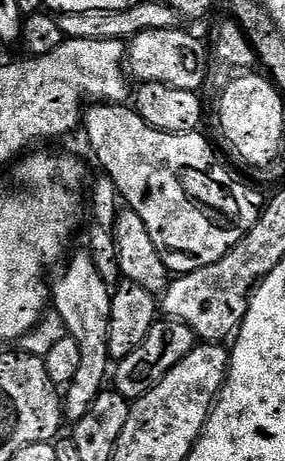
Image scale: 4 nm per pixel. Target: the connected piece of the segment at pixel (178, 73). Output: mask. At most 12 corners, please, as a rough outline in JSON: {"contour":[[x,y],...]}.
{"contour":[[181,27],[128,44],[142,84],[198,92],[208,48]]}

